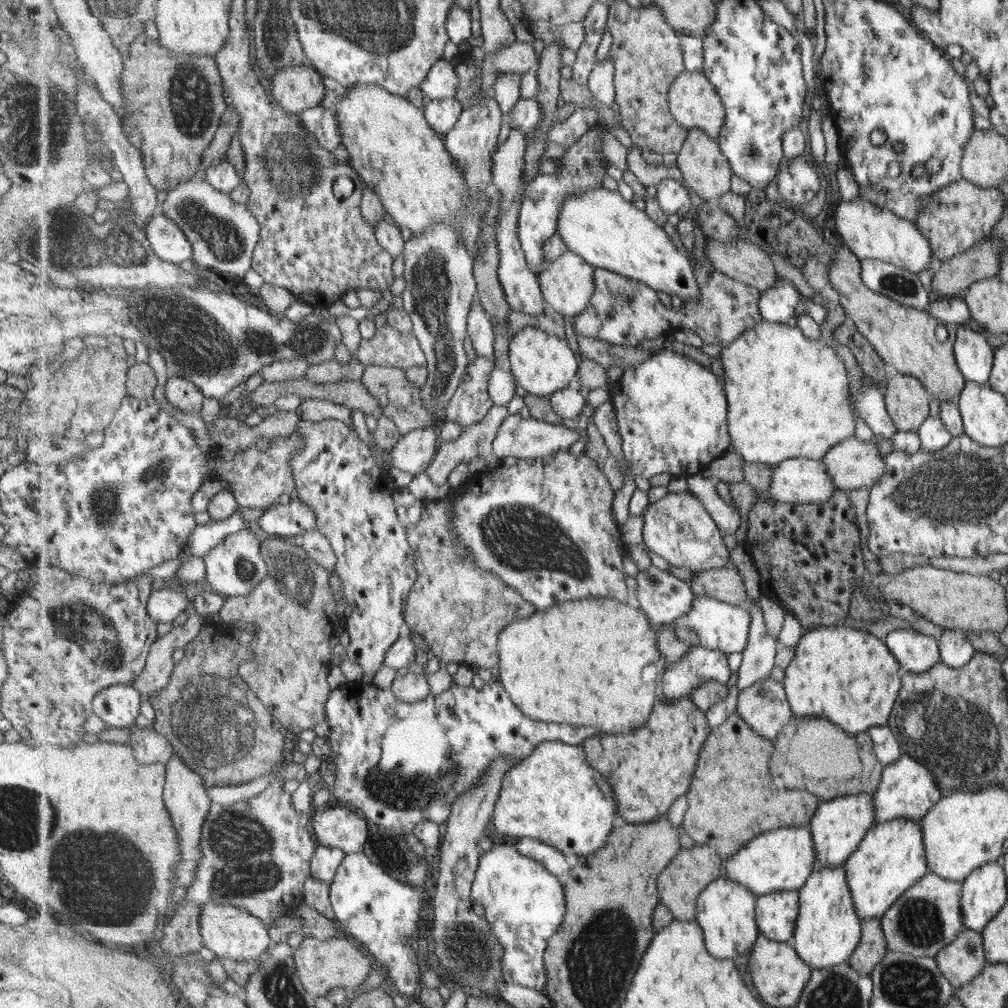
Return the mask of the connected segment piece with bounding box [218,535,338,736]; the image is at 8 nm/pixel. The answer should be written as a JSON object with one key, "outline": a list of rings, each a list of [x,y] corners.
{"outline":[[[264,535],[264,540],[261,543],[261,553],[263,560],[266,560],[270,570],[266,578],[247,596],[223,597],[218,615],[221,619],[221,625],[223,626],[229,625],[231,629],[255,630],[255,638],[249,642],[249,646],[252,648],[252,658],[250,658],[250,660],[241,661],[241,665],[239,665],[240,675],[250,684],[250,688],[257,693],[257,696],[265,703],[265,706],[268,706],[271,714],[291,731],[292,736],[296,736],[299,732],[307,730],[307,728],[314,730],[318,724],[328,720],[326,708],[330,694],[332,693],[331,686],[329,686],[329,682],[327,682],[332,657],[331,646],[329,646],[329,644],[331,644],[331,636],[333,636],[334,625],[337,621],[338,601],[335,600],[335,596],[331,594],[331,571],[321,566],[315,559],[312,559],[311,555],[304,549],[301,541],[293,542],[291,538]]]}

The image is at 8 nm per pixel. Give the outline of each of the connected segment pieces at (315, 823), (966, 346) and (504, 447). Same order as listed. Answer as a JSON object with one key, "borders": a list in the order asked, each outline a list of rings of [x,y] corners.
{"borders":[[[[349,806],[332,807],[313,813],[311,828],[319,845],[341,848],[346,855],[361,852],[367,842],[367,836],[369,836],[367,818],[360,813],[353,812]]],[[[955,326],[954,362],[958,366],[965,382],[988,382],[993,367],[994,352],[987,340],[977,332]]],[[[521,412],[509,416],[499,427],[493,443],[493,454],[500,459],[506,456],[514,456],[517,459],[537,459],[567,450],[575,442],[582,442],[582,440],[583,438],[577,434],[575,429],[543,422],[543,420],[535,420],[535,418],[531,418]]]]}

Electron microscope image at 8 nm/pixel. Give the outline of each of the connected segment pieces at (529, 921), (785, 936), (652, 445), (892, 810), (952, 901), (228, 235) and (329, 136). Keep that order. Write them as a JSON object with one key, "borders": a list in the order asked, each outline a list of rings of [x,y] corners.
{"borders":[[[[494,846],[482,854],[476,872],[471,902],[492,924],[504,946],[504,980],[543,992],[548,983],[544,956],[550,938],[560,929],[567,910],[565,886],[541,862],[521,855],[517,846]]],[[[775,891],[758,897],[756,908],[761,934],[779,942],[792,942],[800,913],[799,891]]],[[[668,347],[657,352],[643,364],[625,372],[609,390],[615,406],[624,454],[635,474],[643,479],[668,473],[672,477],[702,474],[714,460],[731,450],[732,438],[728,431],[728,399],[721,380],[687,356],[672,352]]],[[[901,754],[894,763],[883,768],[882,782],[874,794],[877,817],[875,824],[883,824],[887,820],[913,820],[920,824],[920,820],[930,808],[941,798],[938,782],[934,774],[917,760],[909,755]]],[[[927,872],[927,875],[899,897],[881,917],[887,950],[907,952],[917,957],[934,957],[963,929],[961,897],[962,885],[959,882],[943,880],[933,872]]],[[[193,178],[169,190],[167,200],[162,204],[163,213],[174,220],[187,235],[194,248],[195,264],[205,265],[210,269],[242,277],[247,270],[251,270],[254,252],[261,240],[262,226],[248,207],[248,202],[237,203],[231,200],[231,194],[215,188],[206,179]]],[[[319,105],[315,108],[308,108],[299,117],[300,122],[306,128],[306,132],[315,136],[324,150],[333,151],[343,145],[343,137],[341,137],[335,108],[325,108]]]]}

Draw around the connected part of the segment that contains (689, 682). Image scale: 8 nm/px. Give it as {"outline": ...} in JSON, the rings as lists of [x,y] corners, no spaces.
{"outline":[[[690,646],[690,653],[684,658],[676,664],[668,663],[659,695],[669,700],[691,697],[695,687],[711,679],[725,685],[732,672],[727,655],[704,646]]]}

